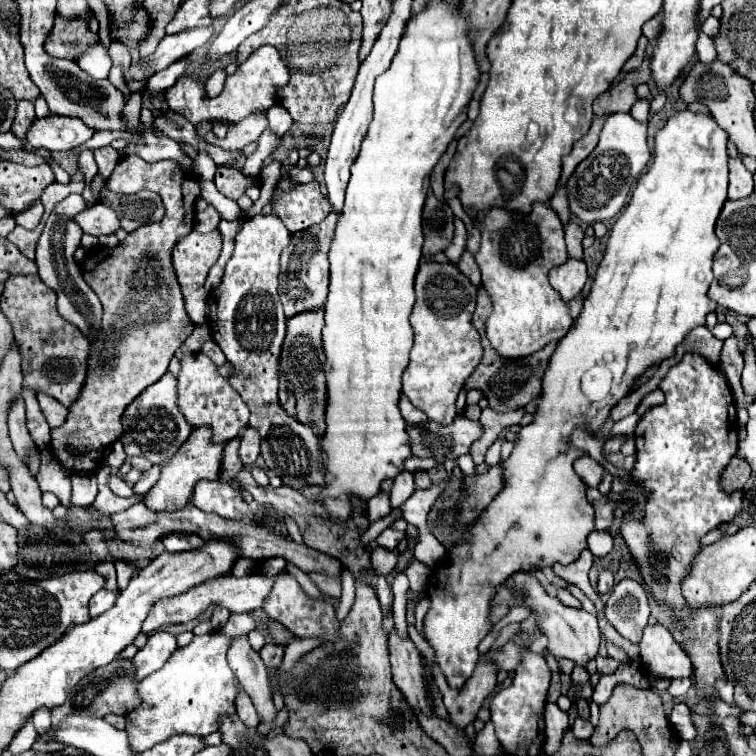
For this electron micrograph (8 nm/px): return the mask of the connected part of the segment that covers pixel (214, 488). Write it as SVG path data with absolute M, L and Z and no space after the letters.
M199 481L191 505L223 519L255 521L255 509L243 501L241 491L225 481Z

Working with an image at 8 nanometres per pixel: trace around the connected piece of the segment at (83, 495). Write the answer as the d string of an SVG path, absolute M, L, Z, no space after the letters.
M73 475L71 507L87 507L95 501L97 477L95 475Z

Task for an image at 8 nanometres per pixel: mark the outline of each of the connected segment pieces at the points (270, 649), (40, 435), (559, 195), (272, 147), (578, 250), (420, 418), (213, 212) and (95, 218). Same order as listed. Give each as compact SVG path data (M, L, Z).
M267 643L267 645L259 651L259 655L261 655L261 659L263 659L263 663L265 663L267 667L279 665L281 659L283 659L283 653L285 653L285 647L273 645L273 643Z
M23 389L23 399L25 399L25 405L27 405L27 427L29 427L29 435L33 437L35 445L39 449L45 449L49 445L51 437L49 437L49 425L47 425L41 409L37 405L37 397L31 391Z
M559 187L557 193L551 197L549 203L551 203L551 207L555 209L555 213L559 215L561 223L567 225L567 223L569 223L569 217L571 217L571 211L569 211L569 207L567 207L567 191L565 191L565 187Z
M265 129L257 140L257 149L263 151L263 153L259 153L259 151L255 149L251 155L253 155L253 157L257 157L257 159L259 159L259 163L263 165L263 161L265 161L273 151L277 151L277 149L279 149L279 145L281 145L281 137L279 137L279 135L275 135L271 129Z
M569 223L565 227L565 245L567 245L567 255L573 259L583 259L583 229L577 223Z
M403 395L401 397L401 401L399 401L399 409L401 409L401 415L403 415L403 419L407 421L407 423L411 423L411 425L421 425L421 423L425 423L425 421L429 421L429 417L423 413L423 411L419 411L417 407L413 407L411 405L411 401Z
M209 205L205 211L199 211L199 213L197 213L195 231L199 231L199 233L209 233L209 231L213 231L213 229L217 227L219 221L221 221L219 211L217 211L213 205Z
M97 203L95 207L75 215L75 223L83 229L83 233L89 233L95 237L111 235L119 229L119 219L117 219L115 211L111 211L103 203Z

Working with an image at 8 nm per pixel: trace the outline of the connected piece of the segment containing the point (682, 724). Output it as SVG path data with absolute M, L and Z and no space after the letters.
M675 703L671 713L669 713L669 723L673 727L673 731L685 739L685 741L693 741L697 737L697 731L693 727L693 719L691 719L691 711L685 703Z

